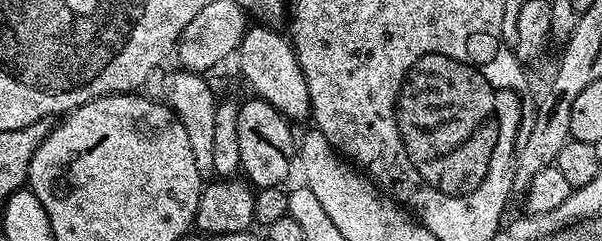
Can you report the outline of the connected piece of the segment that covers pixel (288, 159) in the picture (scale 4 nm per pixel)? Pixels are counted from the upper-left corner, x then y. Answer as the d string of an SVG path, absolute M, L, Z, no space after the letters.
M250 96L238 108L238 119L236 120L236 136L240 140L240 164L241 173L245 181L251 187L261 188L264 186L282 186L290 178L290 169L296 166L296 136L290 131L291 123L272 104L257 96Z

